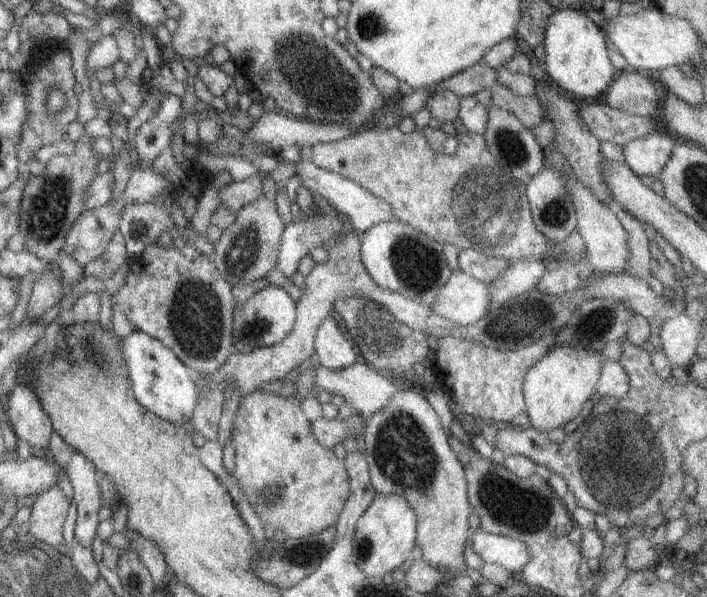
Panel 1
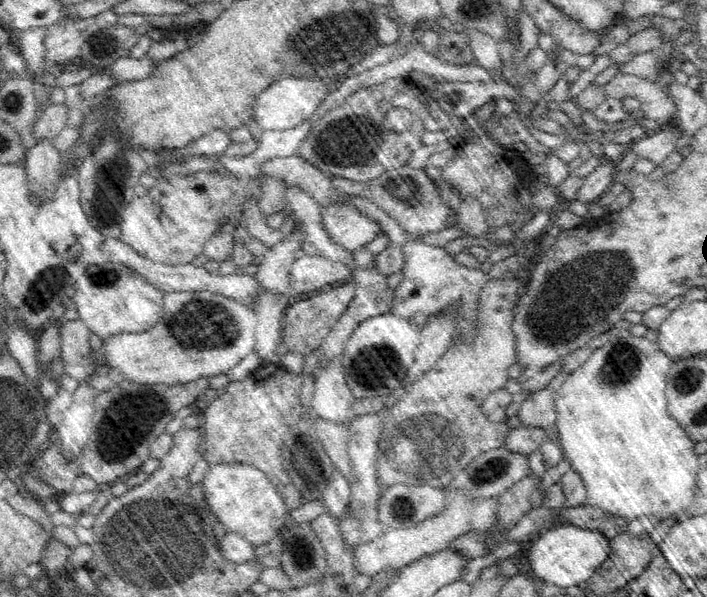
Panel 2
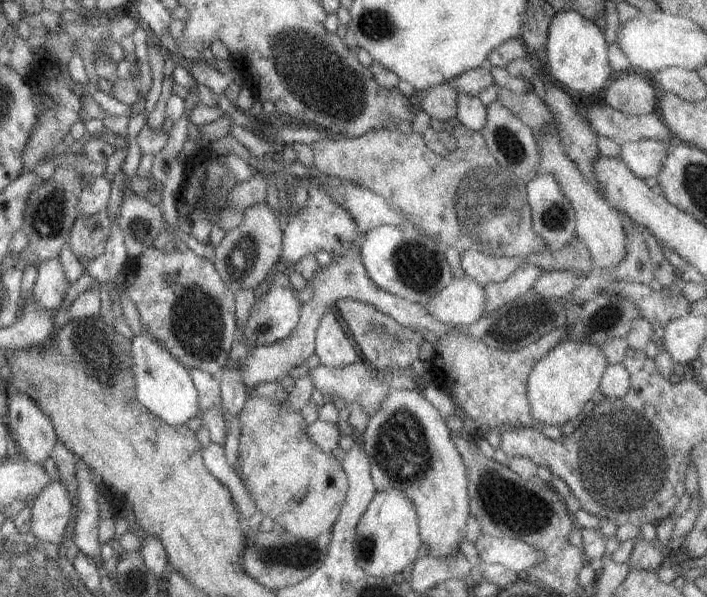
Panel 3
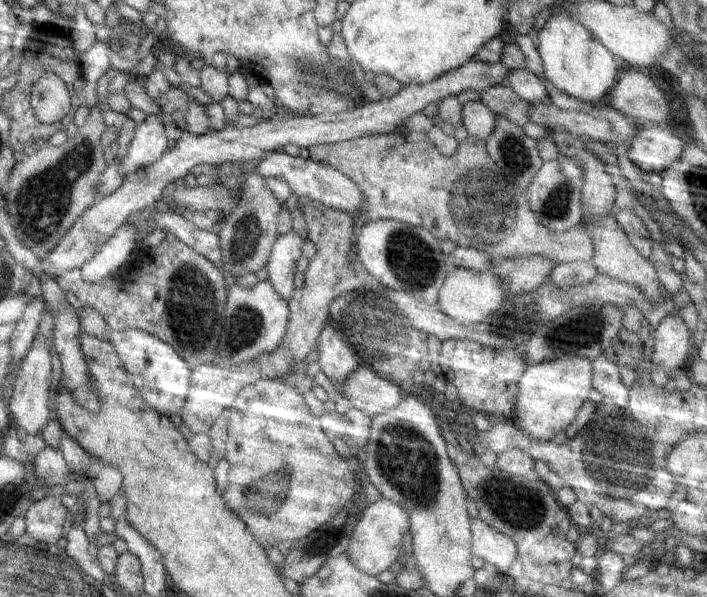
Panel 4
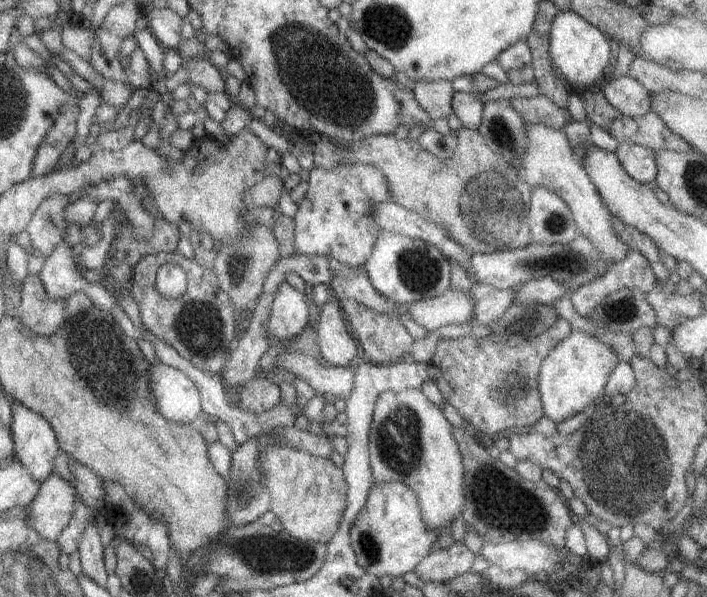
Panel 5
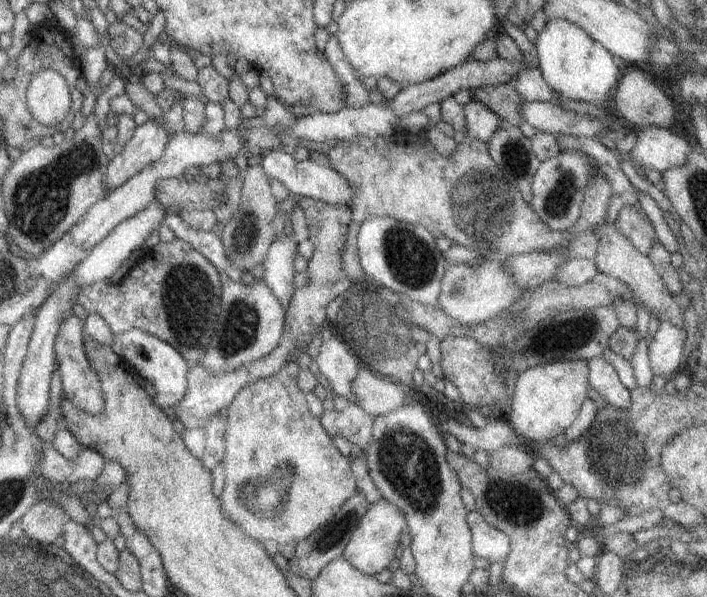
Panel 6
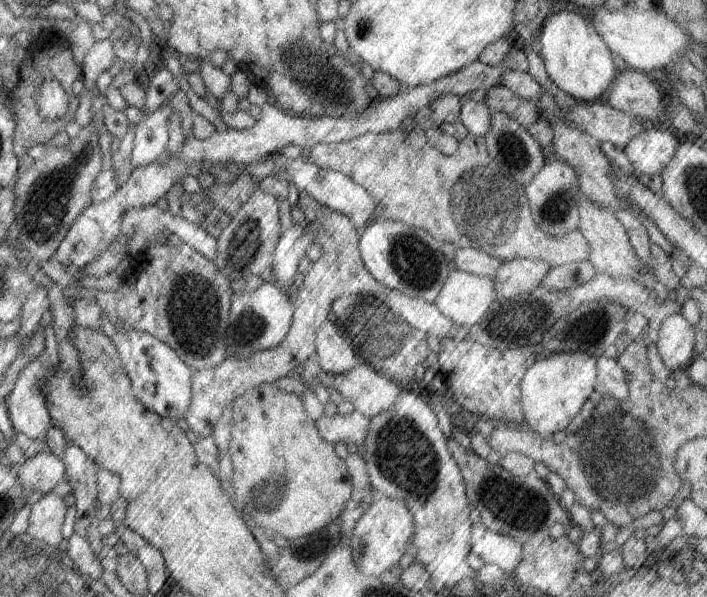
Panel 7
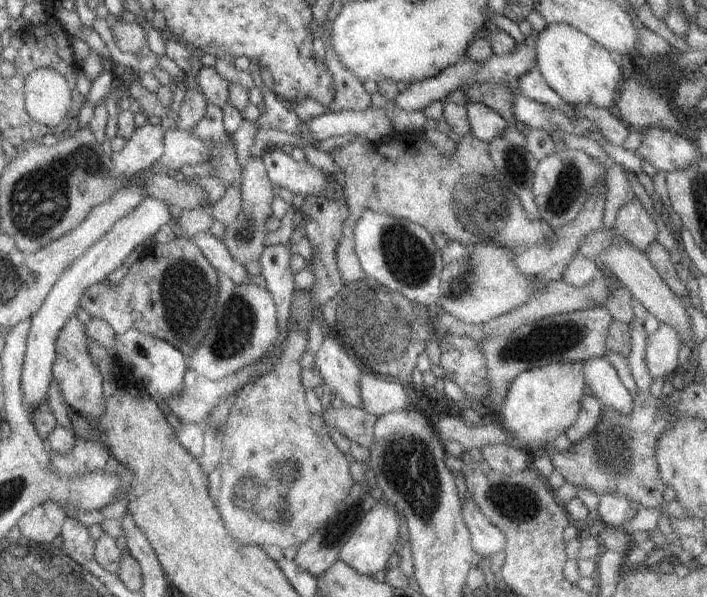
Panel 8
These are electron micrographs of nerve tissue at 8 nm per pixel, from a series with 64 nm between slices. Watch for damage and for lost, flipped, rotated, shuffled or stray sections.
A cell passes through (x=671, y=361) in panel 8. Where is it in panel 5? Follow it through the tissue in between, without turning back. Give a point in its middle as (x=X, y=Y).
(x=706, y=332)

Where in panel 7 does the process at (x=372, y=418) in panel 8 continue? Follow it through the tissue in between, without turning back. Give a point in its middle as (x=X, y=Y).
(x=351, y=428)

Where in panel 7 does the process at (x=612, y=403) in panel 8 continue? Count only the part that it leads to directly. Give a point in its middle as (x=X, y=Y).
(x=610, y=382)

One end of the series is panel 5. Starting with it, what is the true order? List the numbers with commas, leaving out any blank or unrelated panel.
5, 2, 3, 1, 7, 4, 6, 8

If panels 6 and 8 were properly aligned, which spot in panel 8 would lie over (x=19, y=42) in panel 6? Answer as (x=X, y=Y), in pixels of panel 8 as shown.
(x=19, y=42)

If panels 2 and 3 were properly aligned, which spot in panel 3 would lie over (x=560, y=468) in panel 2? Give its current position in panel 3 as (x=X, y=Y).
(x=492, y=70)

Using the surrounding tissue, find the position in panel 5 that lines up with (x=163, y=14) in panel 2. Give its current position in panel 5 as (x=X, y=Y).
(x=99, y=527)

